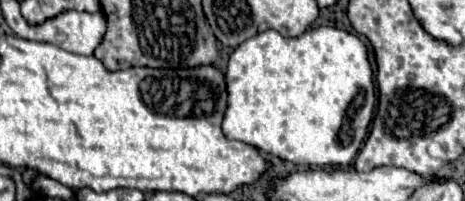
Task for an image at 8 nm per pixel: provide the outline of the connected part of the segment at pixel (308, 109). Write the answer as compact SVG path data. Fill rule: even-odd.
M312 27L300 37L282 37L278 31L264 31L246 39L234 49L226 69L228 109L224 115L224 135L258 147L264 153L298 165L348 167L360 143L368 135L374 113L374 81L368 49L356 35L336 27ZM346 125L346 145L340 133Z

